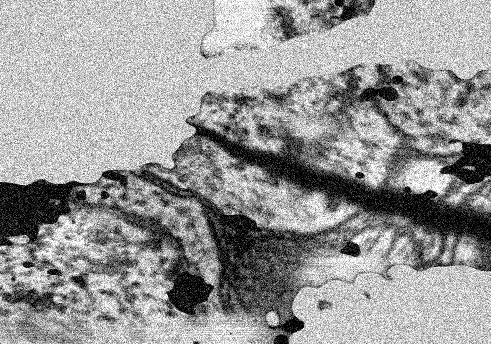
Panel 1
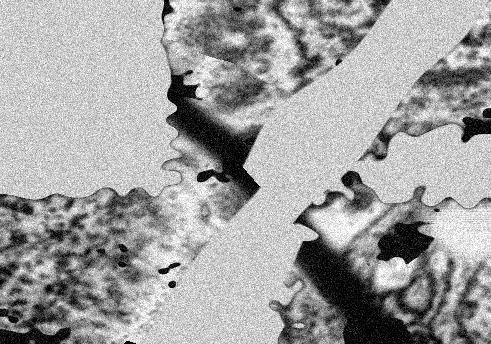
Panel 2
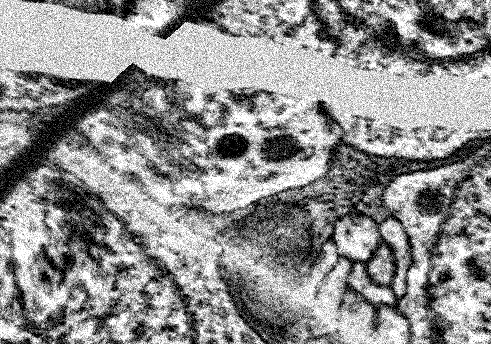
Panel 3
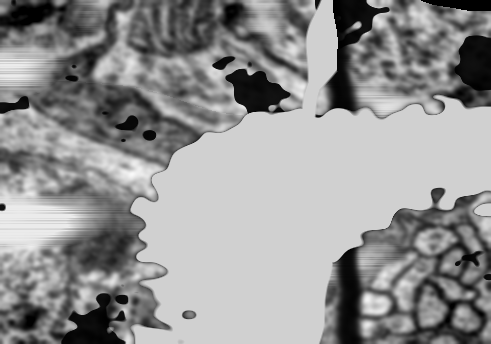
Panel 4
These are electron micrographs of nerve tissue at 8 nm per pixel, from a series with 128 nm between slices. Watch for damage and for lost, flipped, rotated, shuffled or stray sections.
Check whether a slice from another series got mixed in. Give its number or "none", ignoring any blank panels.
none

